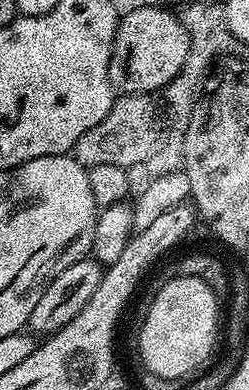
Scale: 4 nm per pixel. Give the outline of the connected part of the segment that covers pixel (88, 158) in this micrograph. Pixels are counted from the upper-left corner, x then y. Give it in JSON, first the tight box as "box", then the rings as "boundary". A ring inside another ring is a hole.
{"box":[73,94,161,170],"boundary":[[[123,94],[115,99],[109,114],[105,114],[97,126],[85,130],[81,138],[77,138],[73,149],[75,161],[86,169],[93,166],[121,166],[134,170],[138,164],[145,163],[159,144],[159,128],[161,132],[161,116],[156,101],[154,104],[151,100],[154,99],[147,94]]]}

